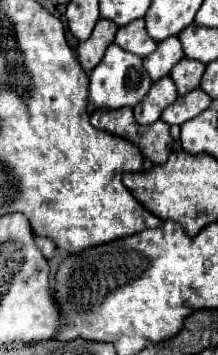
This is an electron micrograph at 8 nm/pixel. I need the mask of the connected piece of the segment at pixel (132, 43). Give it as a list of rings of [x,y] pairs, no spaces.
[[[136,19],[124,27],[118,29],[116,33],[116,39],[114,43],[118,47],[122,47],[124,51],[130,51],[134,55],[140,55],[140,57],[146,57],[150,55],[150,51],[154,51],[156,43],[154,39],[150,39],[146,35],[146,29],[144,29],[144,19]]]

